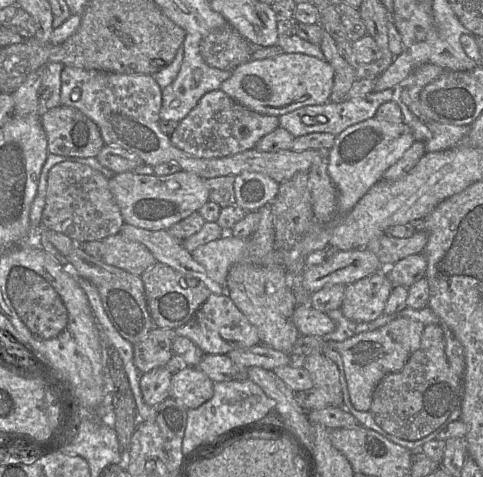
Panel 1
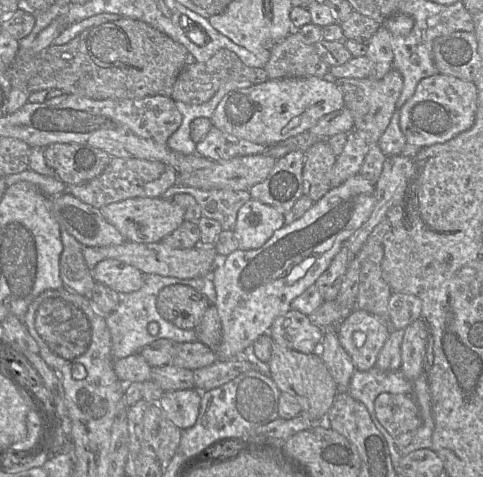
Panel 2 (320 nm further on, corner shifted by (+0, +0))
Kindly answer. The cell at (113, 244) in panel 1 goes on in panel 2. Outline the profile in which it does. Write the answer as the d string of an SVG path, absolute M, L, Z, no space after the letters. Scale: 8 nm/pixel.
M111 258L101 260L91 272L95 282L108 286L122 296L138 291L146 279L136 267Z

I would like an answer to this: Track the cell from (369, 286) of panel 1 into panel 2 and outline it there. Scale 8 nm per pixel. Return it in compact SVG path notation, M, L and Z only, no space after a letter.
M361 309L353 310L338 324L340 344L358 371L367 371L376 365L390 331L381 319Z

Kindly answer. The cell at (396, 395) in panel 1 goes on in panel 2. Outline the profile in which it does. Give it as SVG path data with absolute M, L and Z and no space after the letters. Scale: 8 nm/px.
M381 393L375 399L374 408L377 419L393 438L397 450L408 445L421 424L413 397Z

